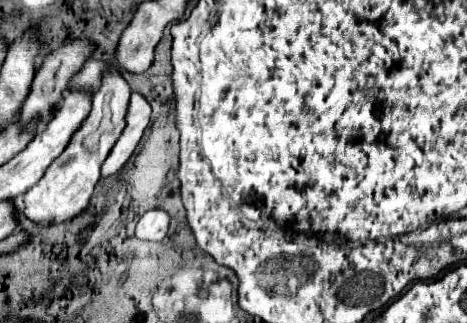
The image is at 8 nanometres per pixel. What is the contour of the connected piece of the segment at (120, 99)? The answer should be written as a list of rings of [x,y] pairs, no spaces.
[[[117,71],[105,73],[103,87],[93,97],[89,115],[73,133],[65,151],[47,167],[45,175],[23,195],[21,211],[29,221],[37,225],[59,225],[85,209],[93,193],[93,187],[101,177],[99,175],[101,163],[109,155],[113,141],[117,141],[117,137],[121,135],[121,129],[125,127],[125,109],[129,97],[131,97],[131,87],[121,77],[121,73]]]

